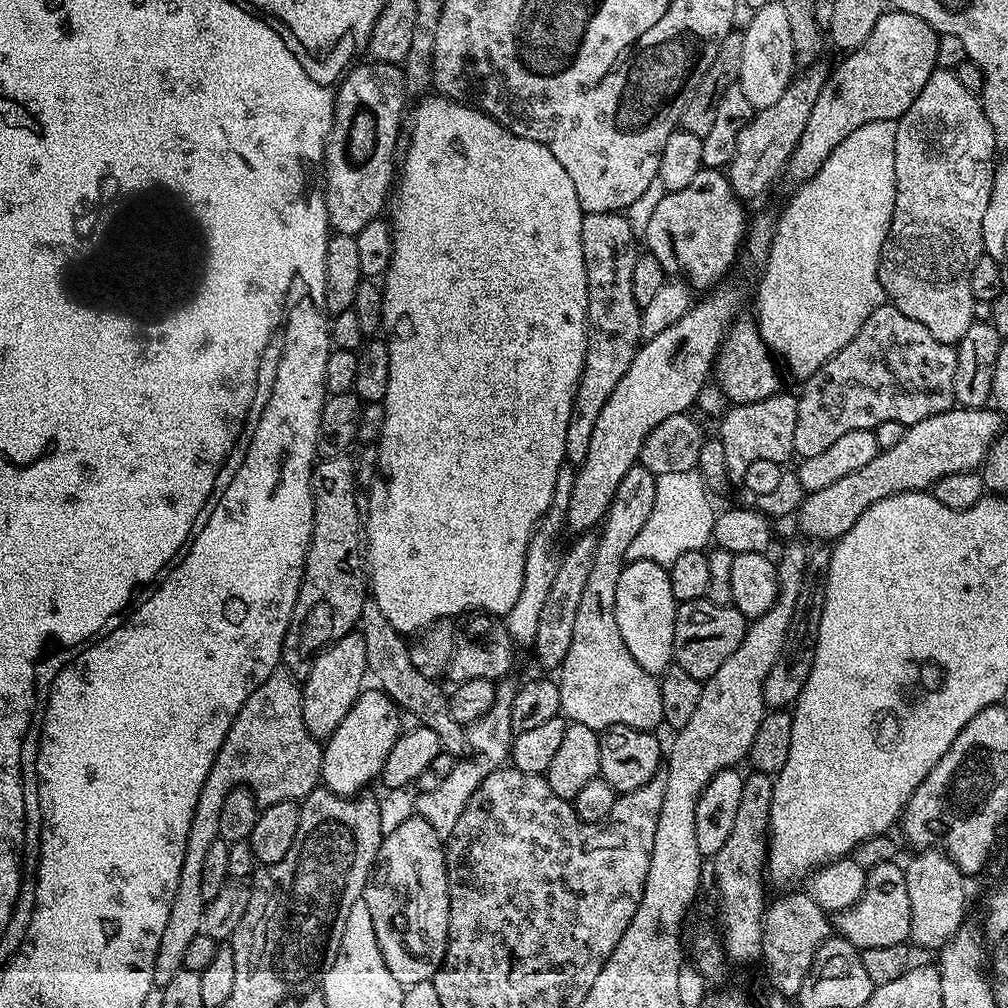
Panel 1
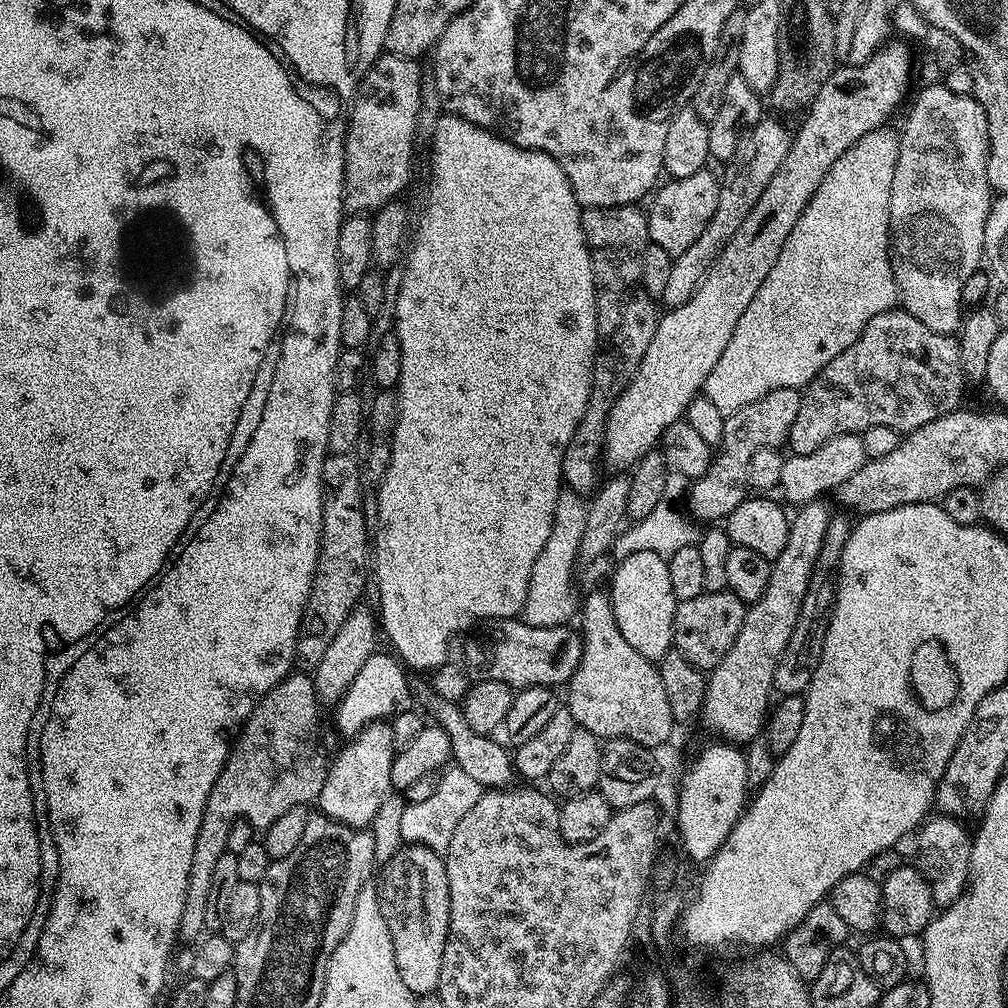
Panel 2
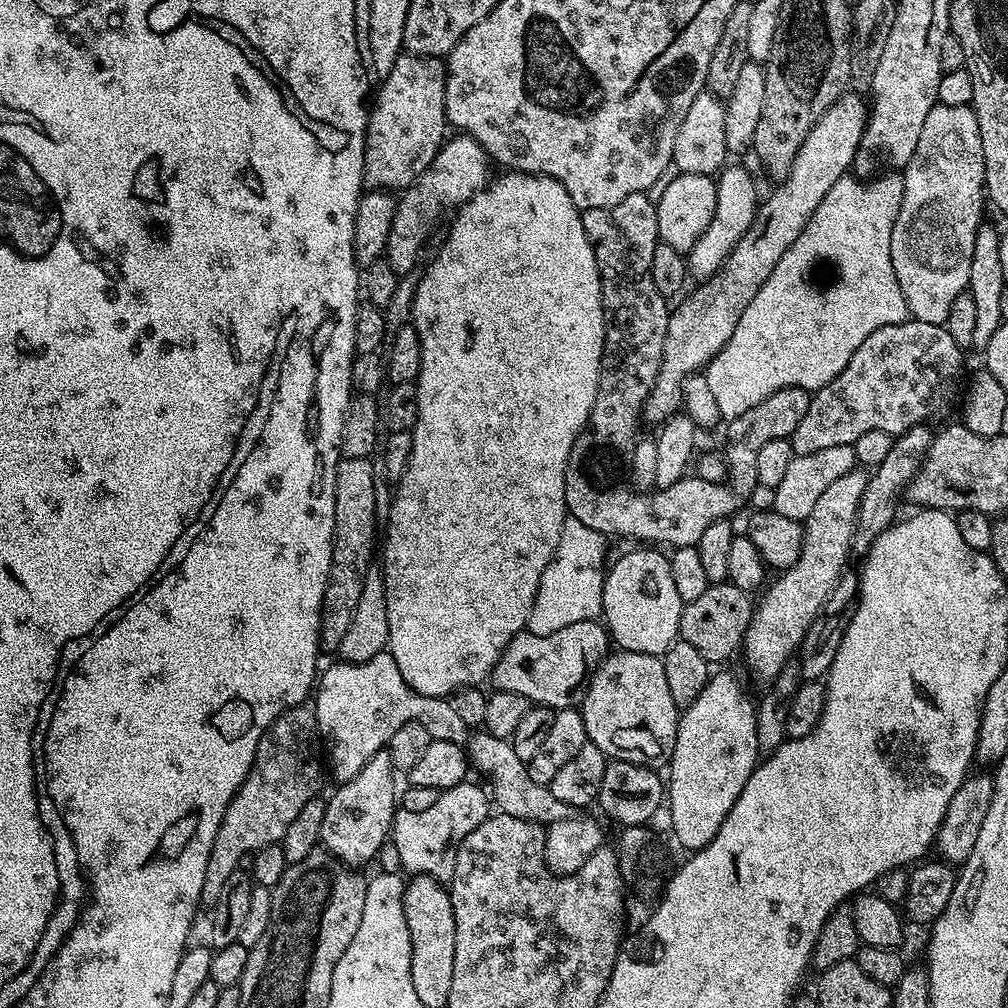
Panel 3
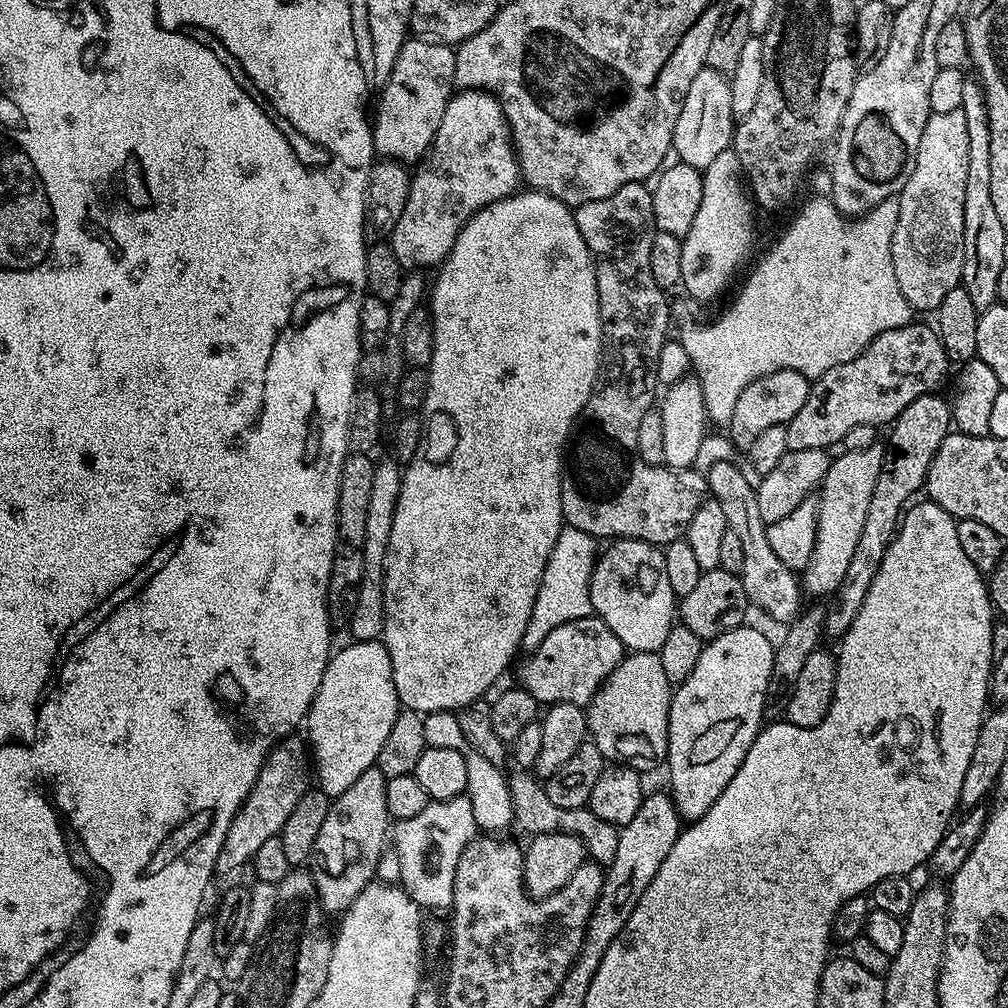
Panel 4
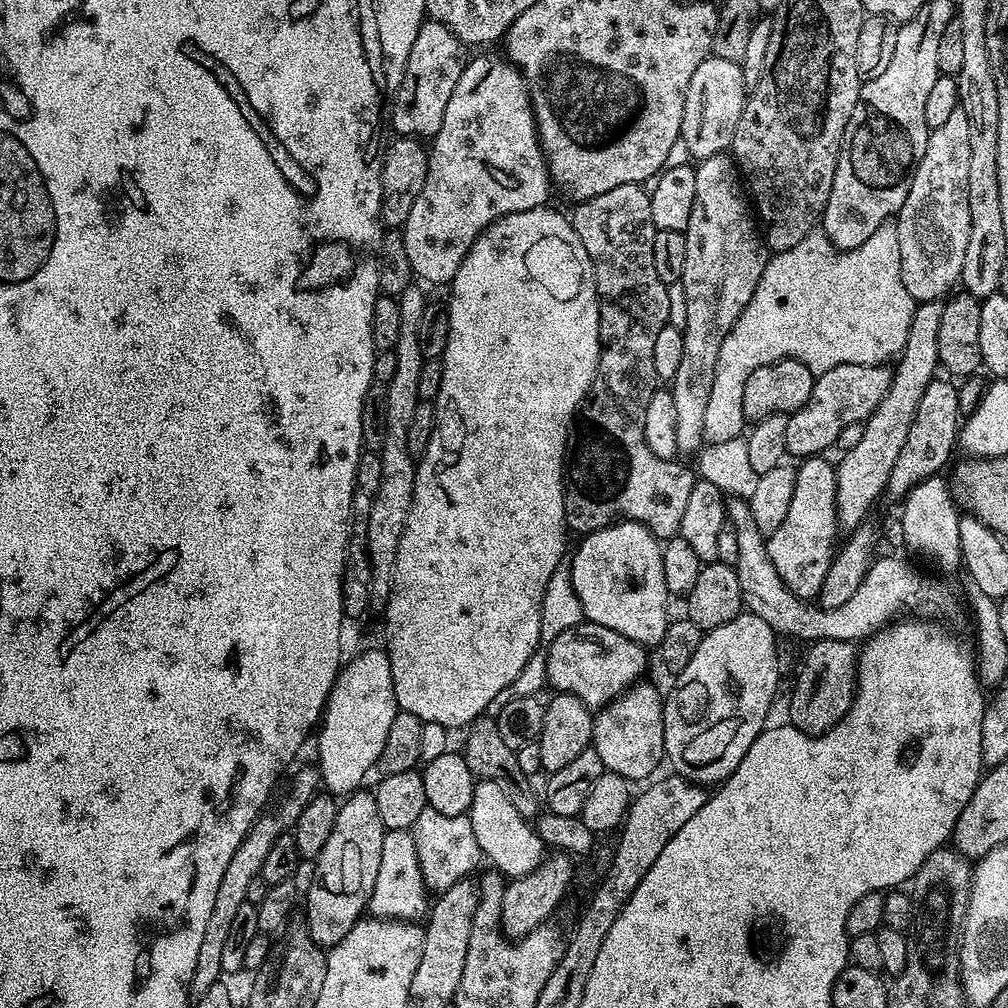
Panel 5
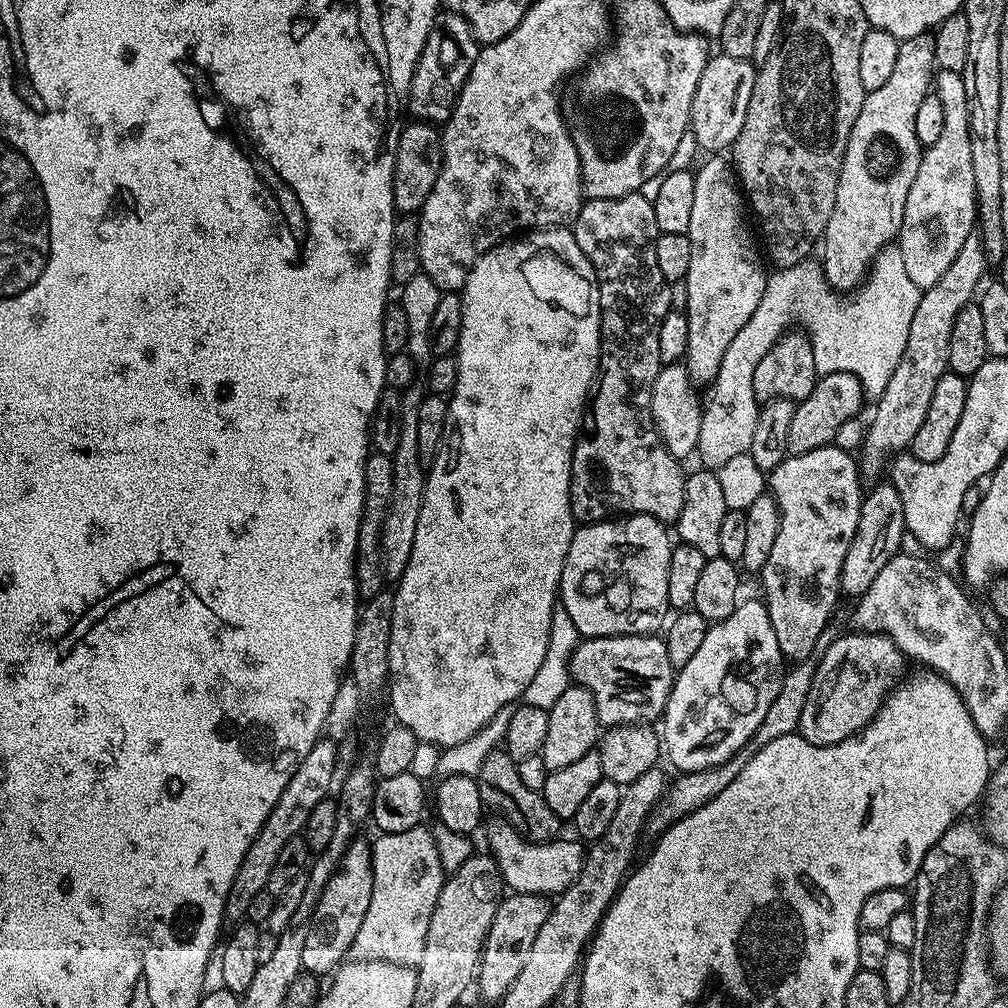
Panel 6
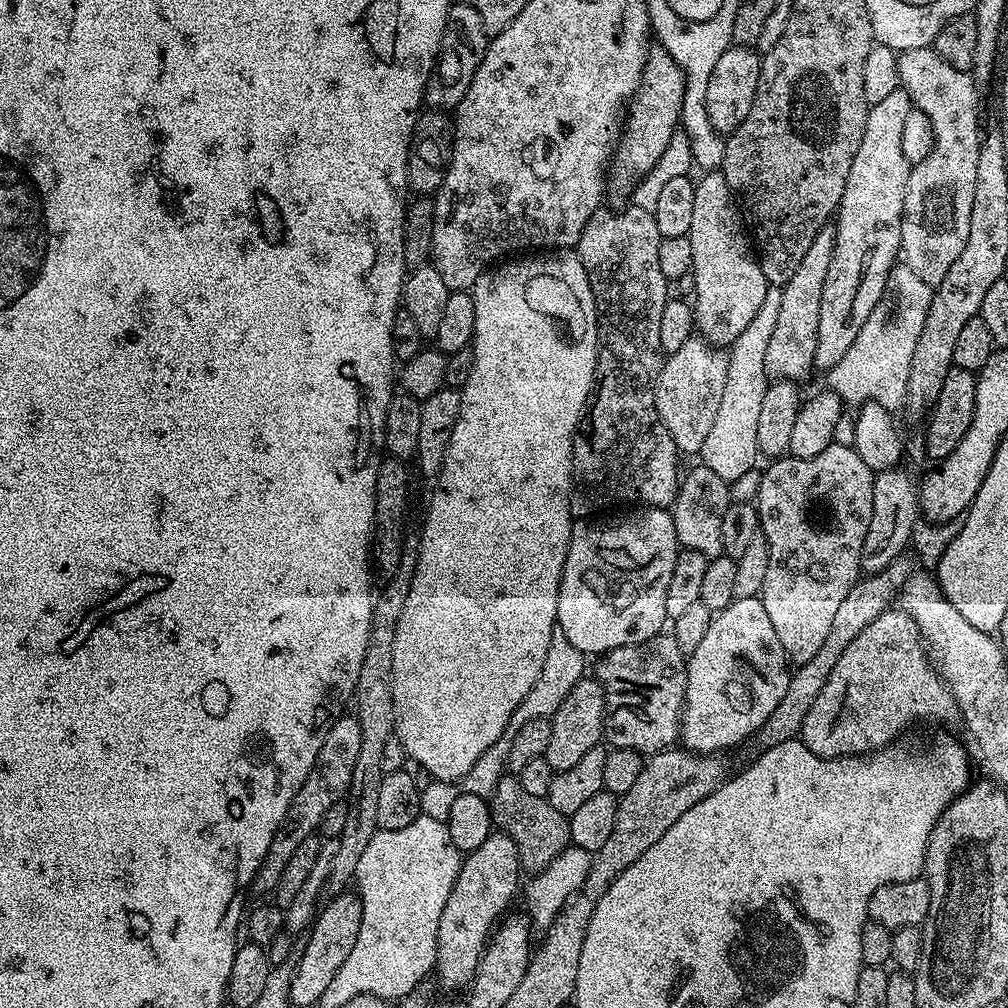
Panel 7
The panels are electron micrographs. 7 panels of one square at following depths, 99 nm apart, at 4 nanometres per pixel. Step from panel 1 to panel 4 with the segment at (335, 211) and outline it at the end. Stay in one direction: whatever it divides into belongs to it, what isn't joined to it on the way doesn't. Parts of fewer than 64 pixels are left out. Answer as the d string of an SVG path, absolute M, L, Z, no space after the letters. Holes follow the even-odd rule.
M408 38L400 47L398 58L392 67L392 73L379 93L380 105L375 105L372 120L372 145L381 157L401 162L416 162L427 153L432 146L432 139L438 134L438 126L442 126L442 114L446 114L446 106L454 95L454 70L456 54L451 44L445 44L431 38Z

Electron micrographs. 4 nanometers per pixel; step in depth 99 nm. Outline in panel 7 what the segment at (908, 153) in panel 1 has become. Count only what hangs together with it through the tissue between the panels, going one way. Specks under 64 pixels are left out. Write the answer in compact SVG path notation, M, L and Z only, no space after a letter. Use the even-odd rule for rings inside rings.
M929 46L899 53L898 74L903 91L912 100L912 106L922 110L926 118L930 118L930 126L934 126L934 150L926 154L922 162L911 165L906 194L902 202L902 238L900 250L903 263L914 270L922 282L933 286L940 284L942 278L958 254L962 254L962 246L966 246L966 234L970 234L970 210L974 206L974 178L978 178L978 150L982 139L980 132L980 96L978 85L968 72L950 66L936 52L935 47Z

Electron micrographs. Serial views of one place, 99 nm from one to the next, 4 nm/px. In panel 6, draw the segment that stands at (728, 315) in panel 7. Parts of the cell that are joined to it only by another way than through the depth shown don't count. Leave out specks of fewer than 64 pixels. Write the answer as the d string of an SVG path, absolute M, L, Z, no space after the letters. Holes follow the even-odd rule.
M720 154L709 155L707 159L694 172L694 207L687 230L690 270L682 281L682 288L688 291L686 311L690 322L682 363L697 386L715 384L718 366L722 366L730 342L734 342L738 330L742 330L754 310L758 310L769 277L769 273L764 272L765 261L757 237L753 229L752 232L748 229L746 200L731 163Z

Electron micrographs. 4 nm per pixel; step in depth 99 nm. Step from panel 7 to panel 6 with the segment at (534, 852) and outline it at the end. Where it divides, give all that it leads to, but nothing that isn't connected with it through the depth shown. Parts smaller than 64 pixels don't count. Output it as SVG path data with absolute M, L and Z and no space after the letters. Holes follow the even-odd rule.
M495 750L489 754L482 764L478 780L485 805L489 809L497 808L504 815L501 817L506 823L513 830L519 832L525 840L550 841L561 835L562 821L560 817L554 814L554 810L550 810L550 806L546 806L541 793L530 790L530 786L524 785L522 778L518 778L518 763L510 759L507 752Z

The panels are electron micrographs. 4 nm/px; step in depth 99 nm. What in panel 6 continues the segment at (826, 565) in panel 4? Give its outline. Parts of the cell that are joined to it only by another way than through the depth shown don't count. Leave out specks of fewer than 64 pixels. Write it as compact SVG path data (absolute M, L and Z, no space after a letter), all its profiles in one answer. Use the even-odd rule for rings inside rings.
M973 234L962 242L962 250L958 250L958 258L950 262L946 274L942 274L934 286L921 291L918 310L914 310L914 319L910 322L906 350L902 350L902 359L898 361L894 374L890 374L886 390L882 390L875 401L872 421L868 420L866 424L862 445L864 457L861 455L858 460L858 467L865 477L878 475L880 467L883 464L885 467L891 457L911 449L914 434L918 434L918 429L922 427L926 410L930 410L930 398L934 398L938 378L949 371L950 333L954 330L954 318L962 306L973 303L978 292L976 283L983 278L988 267L990 261L984 253L984 241Z

